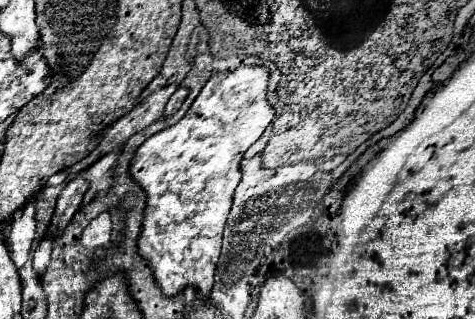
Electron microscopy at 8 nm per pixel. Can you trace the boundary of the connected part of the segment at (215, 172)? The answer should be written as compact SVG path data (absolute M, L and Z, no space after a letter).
M241 66L231 72L213 74L185 116L177 124L147 138L131 160L129 174L147 194L141 234L137 240L139 254L149 260L155 270L157 284L167 296L175 296L189 284L193 284L205 298L209 296L221 252L225 220L231 210L233 192L241 180L239 162L275 116L273 106L267 102L267 86L269 70L265 66Z

